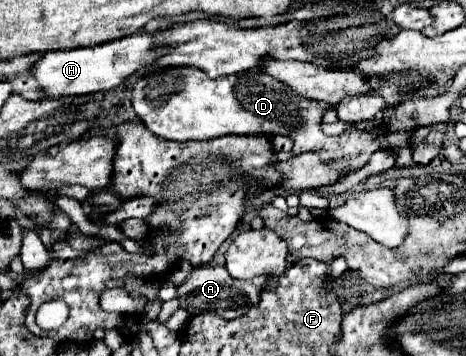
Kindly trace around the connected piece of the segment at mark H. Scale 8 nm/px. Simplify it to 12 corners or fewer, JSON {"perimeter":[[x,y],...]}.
{"perimeter":[[152,32],[46,52],[48,98],[106,92],[160,56]]}

